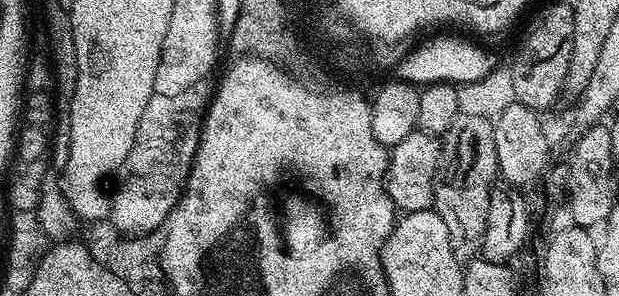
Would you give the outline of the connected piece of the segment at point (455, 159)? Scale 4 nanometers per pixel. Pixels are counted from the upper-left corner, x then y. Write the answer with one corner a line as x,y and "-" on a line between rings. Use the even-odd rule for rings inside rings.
464,112
443,134
440,144
432,206
446,223
450,248
454,248
454,256
462,264
471,262
484,248
486,216
490,216
490,196
498,178
498,152
494,152
492,128
493,123
482,114

